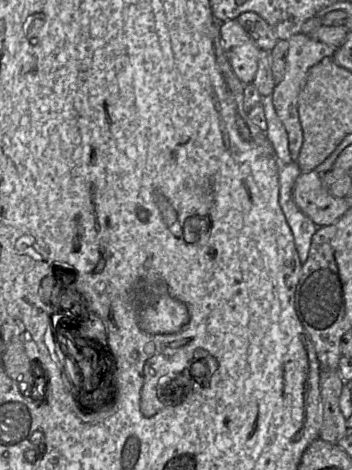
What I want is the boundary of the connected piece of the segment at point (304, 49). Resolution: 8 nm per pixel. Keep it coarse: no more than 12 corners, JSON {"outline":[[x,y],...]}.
{"outline":[[303,33],[288,39],[284,77],[271,96],[295,162],[308,71],[336,49]]}

